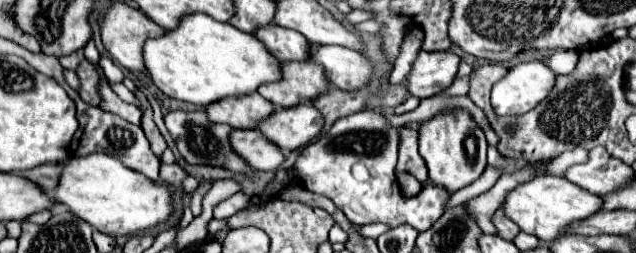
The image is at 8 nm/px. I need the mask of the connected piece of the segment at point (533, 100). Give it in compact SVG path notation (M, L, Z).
M543 61L519 63L493 85L491 105L497 115L523 115L551 93L555 79L557 73Z

